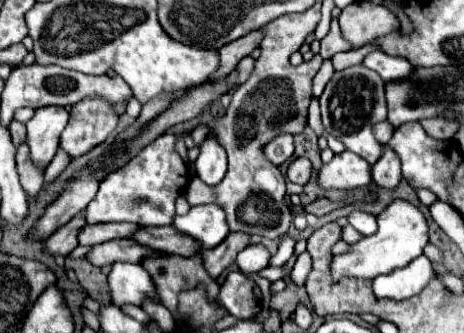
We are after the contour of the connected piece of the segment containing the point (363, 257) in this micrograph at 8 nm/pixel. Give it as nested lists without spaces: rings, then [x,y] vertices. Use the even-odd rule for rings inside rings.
[[[398,199],[378,215],[378,231],[372,237],[360,239],[358,243],[350,245],[346,253],[332,257],[330,279],[332,283],[340,279],[348,279],[348,277],[372,281],[378,275],[386,275],[386,273],[392,273],[394,269],[406,267],[416,257],[424,255],[426,243],[428,243],[428,223],[424,215],[408,201]]]

